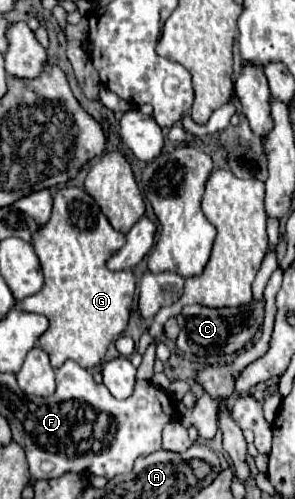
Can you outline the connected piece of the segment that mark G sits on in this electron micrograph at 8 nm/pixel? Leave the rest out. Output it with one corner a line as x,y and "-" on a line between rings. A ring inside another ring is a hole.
64,187
54,195
52,215
46,225
32,233
32,247
40,259
44,285
38,293
24,297
18,307
26,313
48,317
50,325
38,339
50,355
52,367
72,359
84,369
102,363
108,345
118,339
130,317
134,299
134,273
110,271
106,261
124,245
124,235
110,227
96,201
80,187

